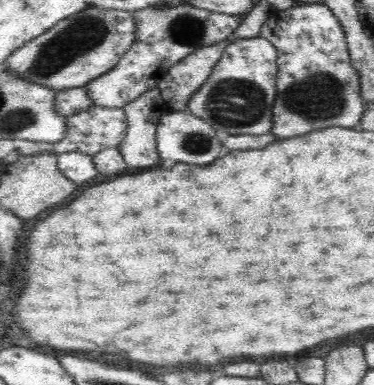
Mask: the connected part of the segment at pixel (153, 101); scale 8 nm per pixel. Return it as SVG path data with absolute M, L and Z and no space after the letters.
M158 87L123 106L127 116L127 133L120 144L127 168L148 168L161 161L157 151L157 126L162 115L171 112Z

